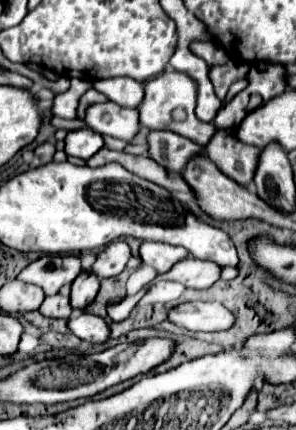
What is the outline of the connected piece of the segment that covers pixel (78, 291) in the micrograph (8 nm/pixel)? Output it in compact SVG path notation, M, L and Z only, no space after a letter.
M80 274L78 280L74 280L72 284L72 292L70 292L70 304L76 310L84 310L88 304L94 302L96 294L98 294L98 278L96 276L88 276L88 274Z

